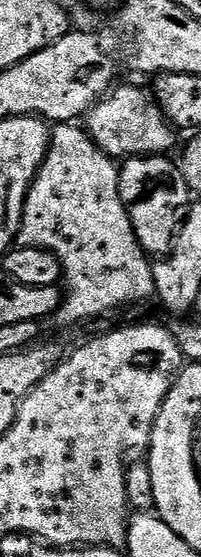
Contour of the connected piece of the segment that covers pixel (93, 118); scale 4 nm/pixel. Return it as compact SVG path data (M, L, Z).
M119 86L109 90L86 115L86 129L92 143L113 160L167 155L176 138L172 135L173 127L161 113L153 95L147 89L139 90L136 86Z

